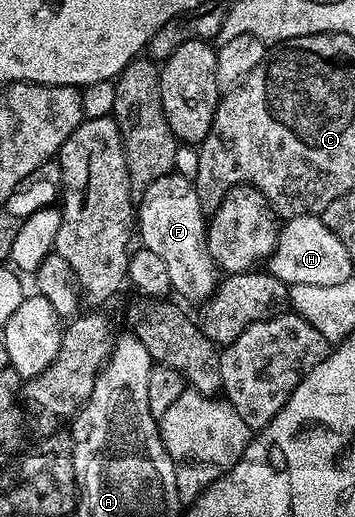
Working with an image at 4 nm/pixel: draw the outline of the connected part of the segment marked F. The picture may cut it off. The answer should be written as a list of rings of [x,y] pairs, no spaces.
[[[169,174],[158,178],[143,189],[144,197],[139,197],[138,207],[134,212],[134,228],[140,231],[139,243],[145,248],[154,250],[162,262],[166,262],[166,271],[170,273],[172,292],[185,296],[188,300],[203,302],[216,291],[218,287],[218,269],[208,253],[206,243],[206,212],[200,207],[200,199],[196,193],[196,185],[189,177],[179,174]]]

